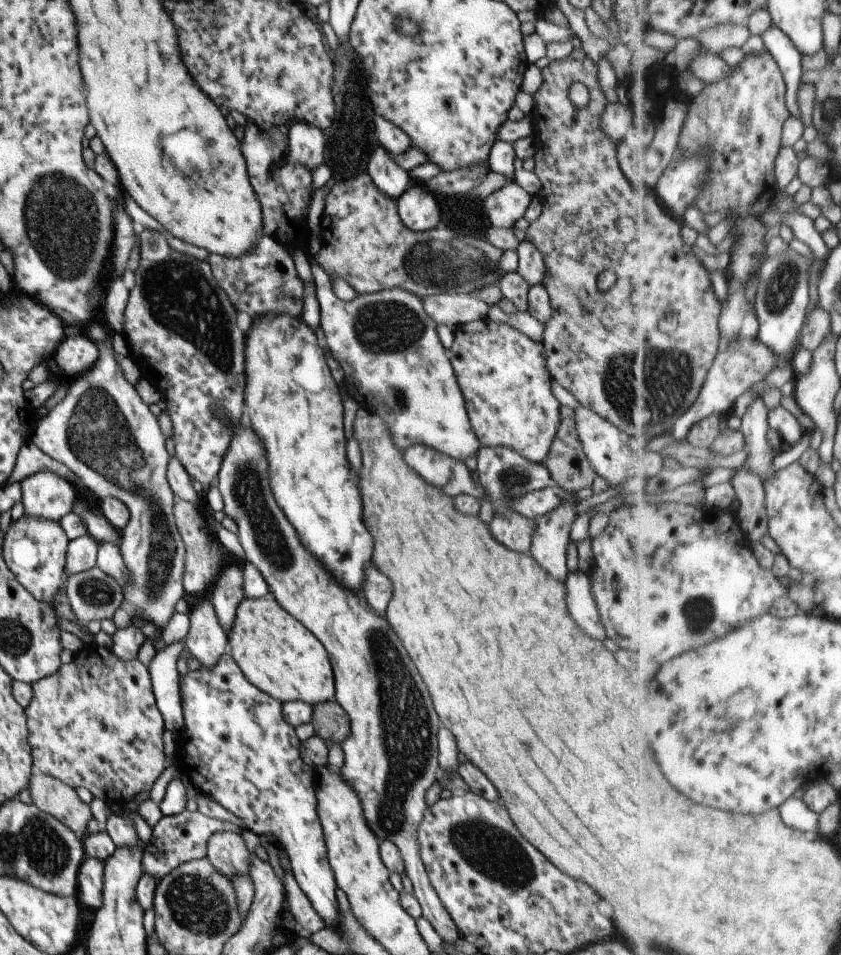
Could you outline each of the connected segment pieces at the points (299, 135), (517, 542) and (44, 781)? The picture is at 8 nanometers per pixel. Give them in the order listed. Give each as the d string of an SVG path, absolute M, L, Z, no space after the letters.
M301 121L292 122L288 126L288 143L284 154L299 161L309 170L323 162L323 142L325 138L320 129Z
M507 509L503 515L493 514L489 522L493 538L521 554L527 554L535 529L536 522L533 519L525 518L511 509Z
M34 771L30 773L27 788L32 803L40 811L62 822L78 839L83 836L91 814L87 804L77 797L75 789L51 775Z

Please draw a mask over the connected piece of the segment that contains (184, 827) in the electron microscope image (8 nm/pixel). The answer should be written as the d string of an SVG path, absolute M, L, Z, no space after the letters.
M183 811L175 816L161 817L151 830L151 837L142 852L142 874L150 874L156 882L176 866L191 859L206 856L206 844L210 834L215 831L235 830L228 821L219 821L206 817L199 811Z

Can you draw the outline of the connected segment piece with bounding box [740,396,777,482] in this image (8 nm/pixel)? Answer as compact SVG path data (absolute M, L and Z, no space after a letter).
M763 396L757 397L742 416L740 427L746 440L745 450L747 450L747 460L743 467L757 473L763 482L775 472L772 462L777 457L767 440L770 428L769 411Z

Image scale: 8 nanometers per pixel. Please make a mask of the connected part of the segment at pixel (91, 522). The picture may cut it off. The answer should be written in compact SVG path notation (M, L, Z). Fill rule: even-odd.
M78 493L73 499L71 512L75 513L84 522L87 534L91 535L99 544L119 544L121 532L115 530L103 515L95 516Z

